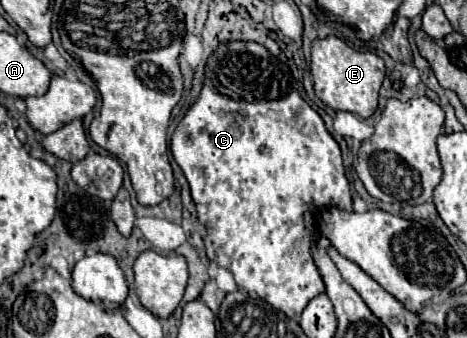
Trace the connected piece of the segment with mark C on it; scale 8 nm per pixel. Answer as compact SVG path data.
M227 41L225 45L219 45L207 57L205 79L203 79L203 89L201 89L199 97L187 109L185 117L179 121L179 125L171 137L171 153L173 153L173 159L177 161L177 165L181 167L181 171L185 173L187 181L189 181L191 197L193 197L195 209L197 209L197 219L205 227L203 239L205 239L205 249L207 249L209 261L215 261L219 267L231 271L239 287L243 287L245 291L257 293L261 299L271 303L275 309L283 311L287 317L291 317L291 319L301 317L307 303L313 297L325 293L325 285L323 285L321 275L319 275L319 271L313 263L313 257L311 257L311 245L317 241L315 223L319 217L319 209L339 207L339 209L351 211L351 191L349 191L349 181L345 177L339 143L331 137L323 119L301 99L299 89L297 89L297 81L291 75L291 69L287 65L283 65L277 57L273 57L269 53L269 49L265 49L263 45L257 45L253 41Z

